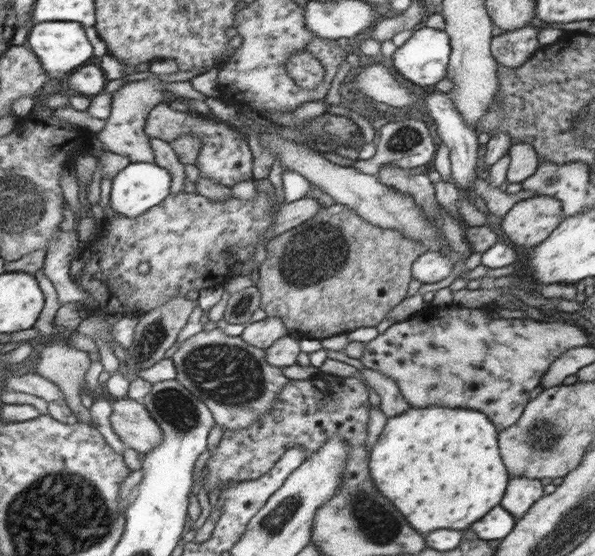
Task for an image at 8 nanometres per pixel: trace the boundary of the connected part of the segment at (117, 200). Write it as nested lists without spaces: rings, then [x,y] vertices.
[[[129,163],[112,180],[110,205],[126,217],[140,217],[171,193],[172,177],[154,163]]]

